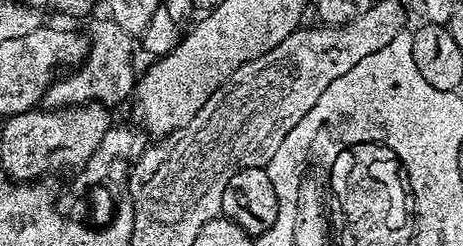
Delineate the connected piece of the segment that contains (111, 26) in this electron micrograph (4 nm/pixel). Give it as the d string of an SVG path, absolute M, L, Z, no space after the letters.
M109 17L98 19L88 29L89 51L84 62L67 79L59 78L47 89L44 103L47 108L61 109L83 103L115 105L131 98L136 86L132 36Z

